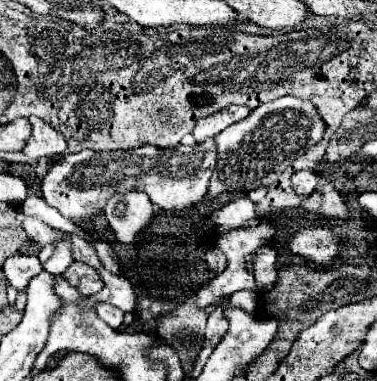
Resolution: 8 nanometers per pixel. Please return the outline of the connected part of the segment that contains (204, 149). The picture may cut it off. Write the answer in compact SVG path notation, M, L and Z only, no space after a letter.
M216 137L192 147L158 149L144 145L130 151L80 151L54 163L42 181L42 197L66 219L80 223L98 215L108 199L124 191L144 191L162 211L182 211L196 205L206 193L216 167Z

